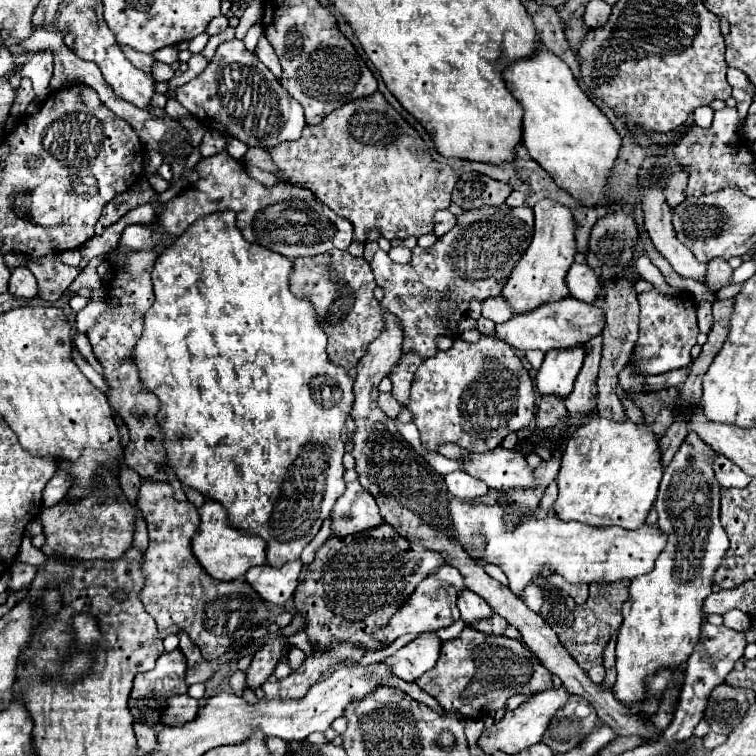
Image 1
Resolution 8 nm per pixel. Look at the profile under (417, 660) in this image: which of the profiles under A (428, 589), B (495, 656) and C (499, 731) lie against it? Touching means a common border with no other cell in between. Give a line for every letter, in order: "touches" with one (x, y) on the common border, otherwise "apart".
A: touches (425, 631)
B: touches (434, 664)
C: apart

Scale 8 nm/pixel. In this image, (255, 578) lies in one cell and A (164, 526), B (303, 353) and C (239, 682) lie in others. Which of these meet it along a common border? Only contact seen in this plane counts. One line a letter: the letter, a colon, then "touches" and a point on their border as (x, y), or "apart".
A: touches (256, 591)
B: touches (282, 564)
C: apart

